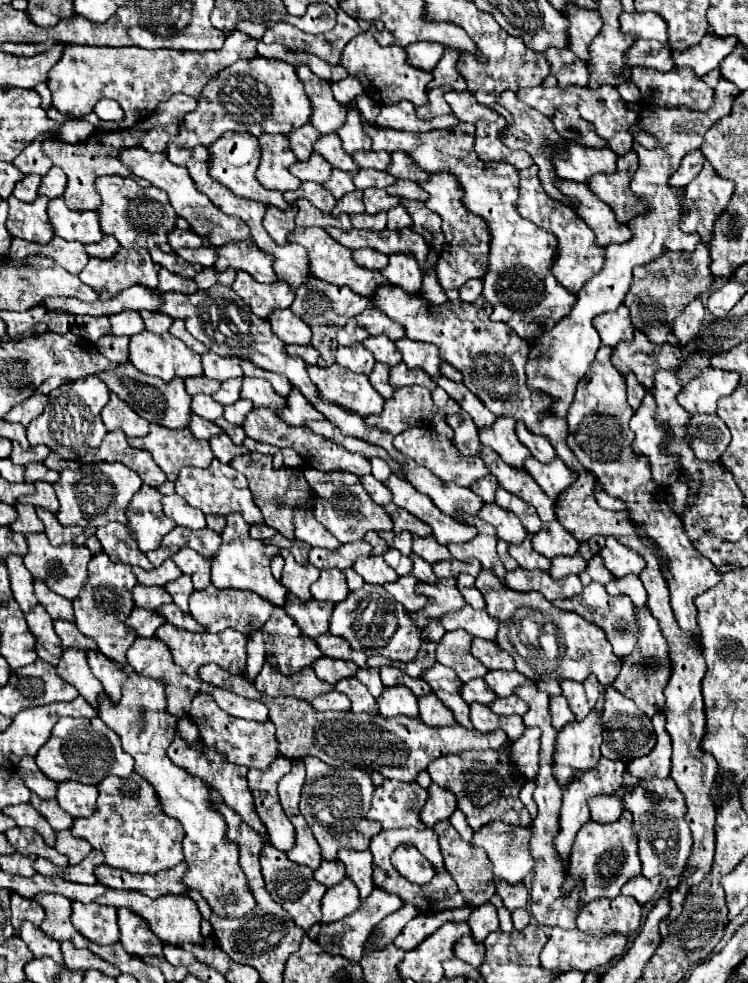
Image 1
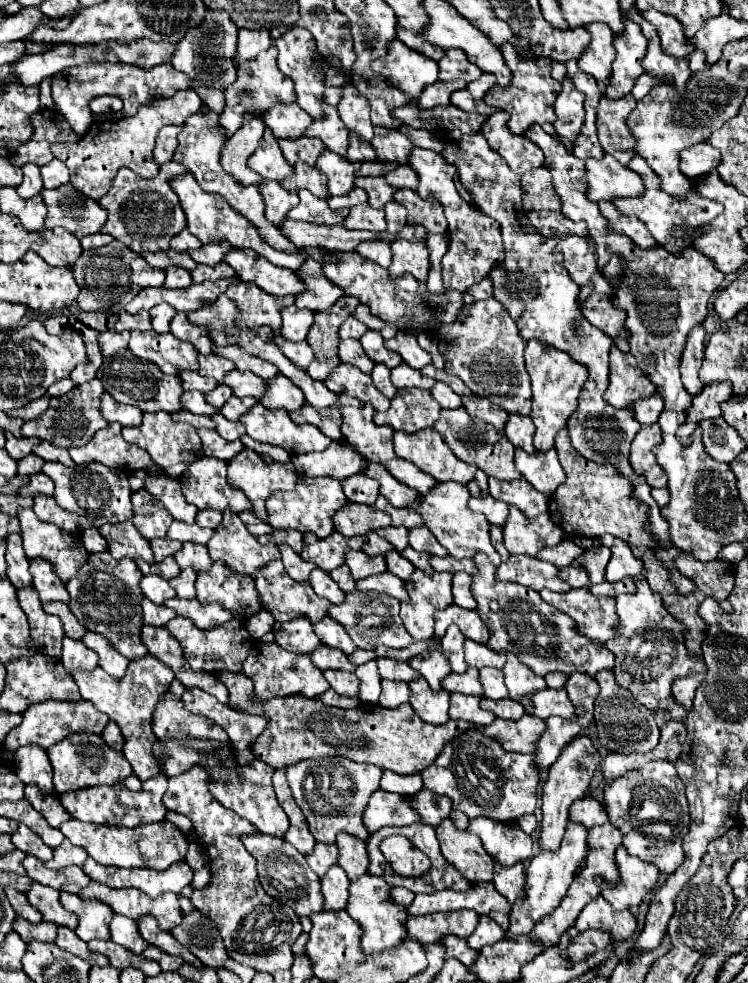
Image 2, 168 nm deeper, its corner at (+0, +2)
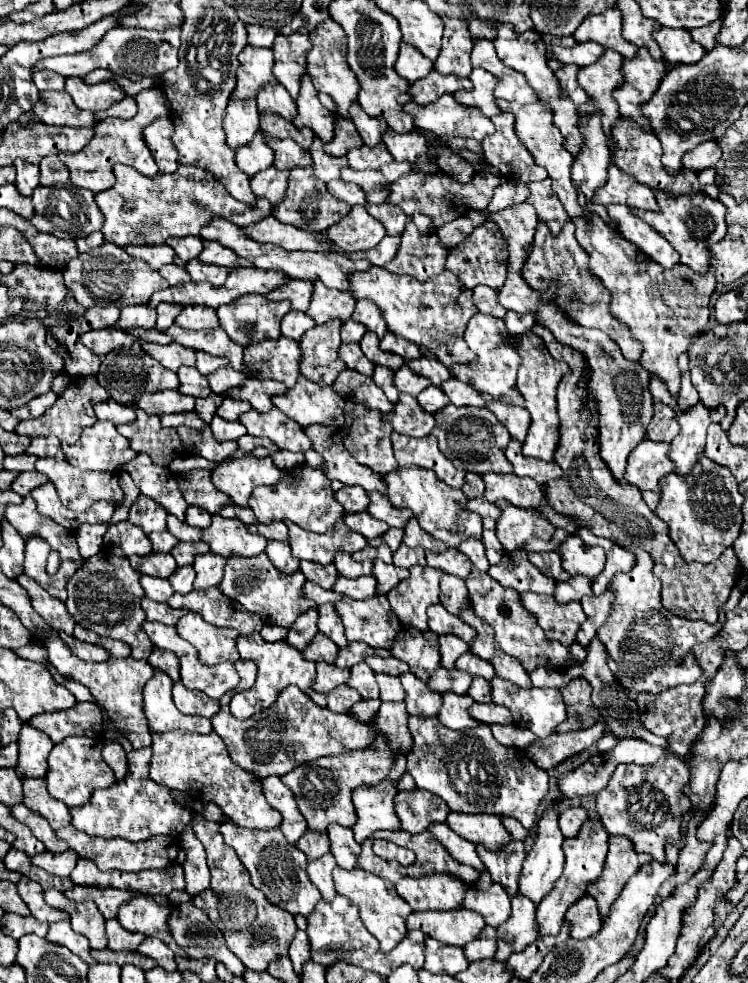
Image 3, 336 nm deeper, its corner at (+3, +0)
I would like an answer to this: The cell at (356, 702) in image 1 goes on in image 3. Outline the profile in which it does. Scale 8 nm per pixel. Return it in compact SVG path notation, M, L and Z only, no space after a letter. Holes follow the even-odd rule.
M320 659L320 661L316 661L316 677L312 679L312 689L322 691L322 693L332 691L338 685L346 683L348 675L350 675L350 669L340 669L340 667L330 665Z

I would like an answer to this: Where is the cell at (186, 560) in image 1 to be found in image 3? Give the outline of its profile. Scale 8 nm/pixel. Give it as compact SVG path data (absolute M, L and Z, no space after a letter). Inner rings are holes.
M198 541L198 543L178 543L170 553L176 559L178 567L182 567L182 565L192 565L194 563L194 557L198 553L208 553L208 551L210 551L208 543Z

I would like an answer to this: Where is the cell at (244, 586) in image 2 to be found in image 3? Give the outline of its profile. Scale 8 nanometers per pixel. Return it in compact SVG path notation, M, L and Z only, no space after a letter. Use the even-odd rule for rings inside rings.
M208 551L204 555L196 555L194 561L196 569L196 579L194 579L194 589L208 589L208 587L218 587L222 573L224 573L224 557Z

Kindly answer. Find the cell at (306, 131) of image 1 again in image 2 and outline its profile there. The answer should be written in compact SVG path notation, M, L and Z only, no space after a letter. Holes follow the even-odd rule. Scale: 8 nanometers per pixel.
M277 105L267 113L265 125L273 131L277 139L297 139L303 137L313 119L297 105Z

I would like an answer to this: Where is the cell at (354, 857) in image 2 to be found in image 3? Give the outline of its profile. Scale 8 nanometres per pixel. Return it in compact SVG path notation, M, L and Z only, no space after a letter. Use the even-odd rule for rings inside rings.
M332 823L326 829L326 835L330 839L330 851L336 857L338 865L344 867L344 869L354 869L358 855L360 855L360 845L356 843L352 829Z

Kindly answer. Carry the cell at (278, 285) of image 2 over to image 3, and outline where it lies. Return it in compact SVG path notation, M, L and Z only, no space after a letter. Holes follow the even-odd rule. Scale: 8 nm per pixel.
M292 279L292 283L288 283L288 287L280 287L280 291L272 291L272 295L268 295L268 299L272 299L272 301L288 299L292 303L292 309L306 311L308 305L310 305L312 291L314 291L312 281L296 281L296 279Z

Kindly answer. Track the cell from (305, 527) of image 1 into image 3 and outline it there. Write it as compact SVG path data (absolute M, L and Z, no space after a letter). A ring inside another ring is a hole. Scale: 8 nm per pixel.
M304 463L290 471L284 471L280 483L272 487L256 487L256 491L252 491L248 499L248 507L254 511L258 523L288 519L306 531L324 533L328 531L328 527L332 527L332 523L336 523L336 519L340 519L340 515L344 515L344 511L340 511L340 503L336 503L332 495L334 491L330 489L330 479L324 475L324 471Z

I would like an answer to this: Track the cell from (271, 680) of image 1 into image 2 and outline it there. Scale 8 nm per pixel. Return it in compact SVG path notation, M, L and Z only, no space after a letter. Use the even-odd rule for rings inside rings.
M255 643L247 659L243 661L243 673L251 677L251 681L255 683L255 695L261 699L287 697L287 695L297 695L297 693L305 697L317 697L329 689L327 679L311 663L309 657L295 657L293 653L279 649L275 643Z

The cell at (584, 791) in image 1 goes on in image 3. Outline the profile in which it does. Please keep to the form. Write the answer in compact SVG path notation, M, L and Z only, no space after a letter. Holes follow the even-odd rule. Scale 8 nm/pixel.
M520 895L512 897L512 915L498 927L498 949L496 961L506 961L512 953L524 951L528 943L538 939L536 933L536 905Z

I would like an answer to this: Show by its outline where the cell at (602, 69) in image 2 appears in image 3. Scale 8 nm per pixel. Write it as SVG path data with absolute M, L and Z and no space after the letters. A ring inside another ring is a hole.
M616 51L604 53L604 59L596 63L596 67L582 67L578 75L580 87L588 93L588 97L596 103L598 111L602 113L602 127L608 139L612 141L612 127L620 119L618 103L612 97L612 91L624 83L622 75L622 55Z

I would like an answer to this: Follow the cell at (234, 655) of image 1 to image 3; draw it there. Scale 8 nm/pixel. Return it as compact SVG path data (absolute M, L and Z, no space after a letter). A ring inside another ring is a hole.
M190 611L180 619L176 629L180 631L180 637L184 637L194 647L198 647L202 663L208 663L208 665L216 665L224 661L236 663L240 659L236 651L238 633L232 629L220 629L206 623L200 617L200 613Z

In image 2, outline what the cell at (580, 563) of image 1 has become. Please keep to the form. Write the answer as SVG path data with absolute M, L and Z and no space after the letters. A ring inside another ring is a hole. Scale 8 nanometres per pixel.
M565 565L565 567L559 569L559 577L563 577L575 589L577 587L585 587L589 583L587 581L587 571L585 571L583 565Z

